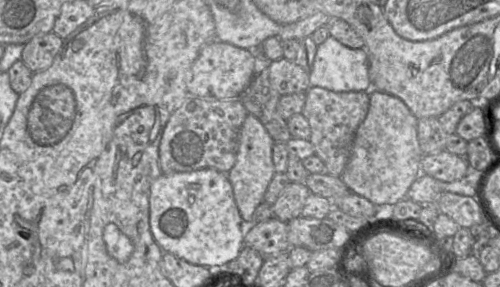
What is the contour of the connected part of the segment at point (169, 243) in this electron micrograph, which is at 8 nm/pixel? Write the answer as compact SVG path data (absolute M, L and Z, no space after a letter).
M212 168L161 174L150 187L149 224L154 240L163 252L207 268L217 268L238 257L247 227L236 205L227 173Z

